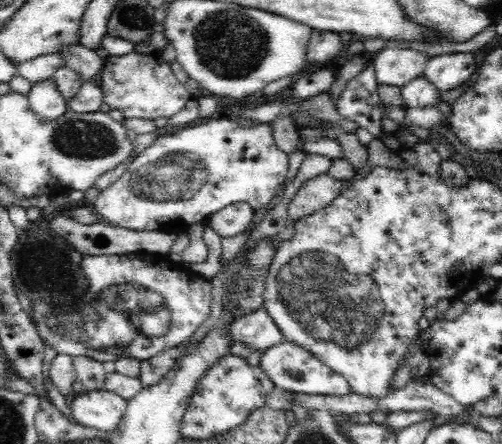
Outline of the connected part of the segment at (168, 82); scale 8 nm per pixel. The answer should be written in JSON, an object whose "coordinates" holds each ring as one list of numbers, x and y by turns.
{"coordinates":[[159,51,149,53,130,52,126,56,109,56,105,61,105,76,101,79,103,101,111,109,118,109,125,118,136,119,166,119,176,115,186,107,192,95,172,73,170,63,162,59]]}

